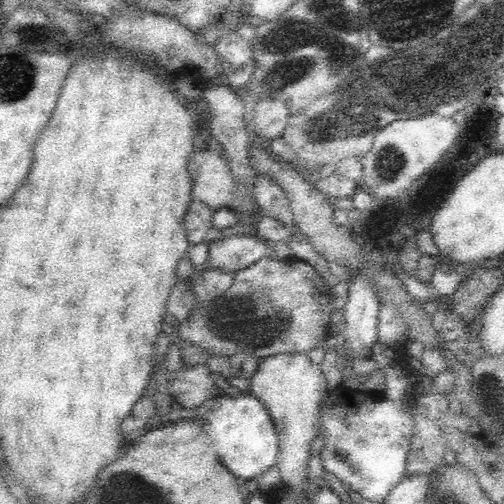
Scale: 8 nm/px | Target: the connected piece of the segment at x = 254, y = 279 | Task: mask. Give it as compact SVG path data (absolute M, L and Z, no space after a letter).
M266 256L255 264L238 270L229 290L219 298L202 307L193 306L186 320L179 323L178 332L182 336L182 341L200 347L210 356L230 357L238 352L244 352L251 358L263 359L282 353L308 353L319 347L328 347L332 342L332 295L331 287L309 263L292 257L285 261Z

